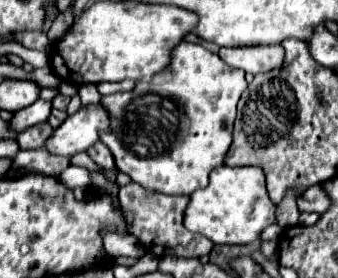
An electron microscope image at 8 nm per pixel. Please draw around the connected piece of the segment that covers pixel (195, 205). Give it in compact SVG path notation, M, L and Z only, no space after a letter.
M222 164L222 166L214 168L210 172L210 184L202 190L196 190L190 196L190 206L186 208L186 218L184 218L184 226L190 232L198 232L198 234L206 236L208 240L212 240L214 244L250 244L250 242L256 242L256 240L260 240L262 232L270 224L276 224L276 204L268 198L264 172L256 166L230 168L230 166Z

